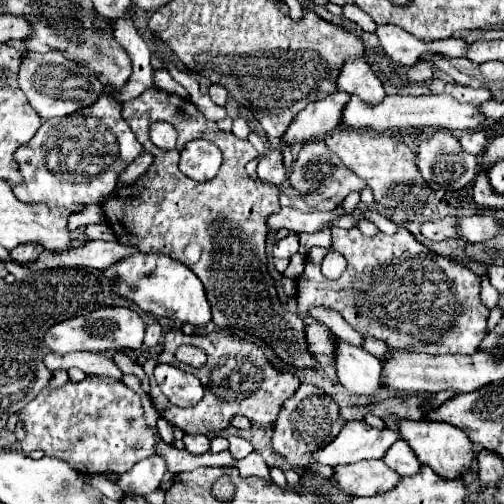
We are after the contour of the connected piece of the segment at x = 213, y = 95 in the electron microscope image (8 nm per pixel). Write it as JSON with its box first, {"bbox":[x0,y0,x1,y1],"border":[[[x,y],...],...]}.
{"bbox":[208,83,228,105],"border":[[[212,83],[208,95],[210,95],[210,99],[212,99],[216,105],[224,105],[224,103],[226,103],[226,97],[228,97],[228,91],[226,91],[224,85],[220,85],[220,83]]]}

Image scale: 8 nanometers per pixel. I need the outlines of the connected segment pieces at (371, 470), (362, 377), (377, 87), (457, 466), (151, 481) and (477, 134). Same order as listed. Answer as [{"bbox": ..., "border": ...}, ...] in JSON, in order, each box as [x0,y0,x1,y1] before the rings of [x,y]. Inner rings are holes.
[{"bbox":[334,461,400,497],"border":[[[358,461],[352,465],[336,467],[334,481],[346,493],[364,497],[380,495],[394,489],[400,483],[400,475],[392,471],[384,461]]]},{"bbox":[334,335,380,395],"border":[[[334,335],[336,353],[334,367],[338,381],[352,393],[372,395],[380,389],[380,359],[370,355],[366,349],[356,347]]]},{"bbox":[336,59,386,105],"border":[[[346,59],[336,79],[336,87],[350,95],[358,95],[372,105],[386,97],[380,77],[370,69],[366,59]]]},{"bbox":[398,419,474,479],"border":[[[404,419],[404,421],[400,421],[398,429],[400,429],[400,437],[412,447],[412,451],[416,453],[420,463],[432,467],[438,475],[454,479],[456,475],[462,475],[464,469],[468,469],[472,465],[472,457],[474,457],[472,441],[458,427],[450,427],[448,423],[436,423],[436,421]]]},{"bbox":[118,455,166,495],"border":[[[162,455],[152,459],[142,459],[132,471],[118,477],[118,487],[126,495],[148,495],[160,487],[162,475],[166,473],[166,461]]]},{"bbox":[460,131,486,155],"border":[[[464,131],[460,135],[460,143],[462,143],[464,151],[468,151],[472,155],[482,155],[484,147],[486,147],[486,133],[484,131]]]}]

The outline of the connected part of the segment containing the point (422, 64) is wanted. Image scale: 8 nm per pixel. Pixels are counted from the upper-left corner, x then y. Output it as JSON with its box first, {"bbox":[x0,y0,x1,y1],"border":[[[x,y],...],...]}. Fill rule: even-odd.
{"bbox":[408,61,432,83],"border":[[[418,61],[412,69],[410,69],[410,73],[408,73],[408,81],[410,83],[424,83],[424,81],[428,81],[432,77],[432,67],[426,63],[426,61]]]}

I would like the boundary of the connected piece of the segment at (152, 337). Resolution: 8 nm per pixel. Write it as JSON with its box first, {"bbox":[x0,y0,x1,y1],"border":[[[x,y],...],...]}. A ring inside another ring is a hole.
{"bbox":[144,323,162,347],"border":[[[152,323],[152,325],[148,325],[148,327],[146,327],[144,345],[146,345],[146,347],[154,347],[154,345],[158,345],[160,337],[162,337],[162,327],[160,327],[158,323]]]}

